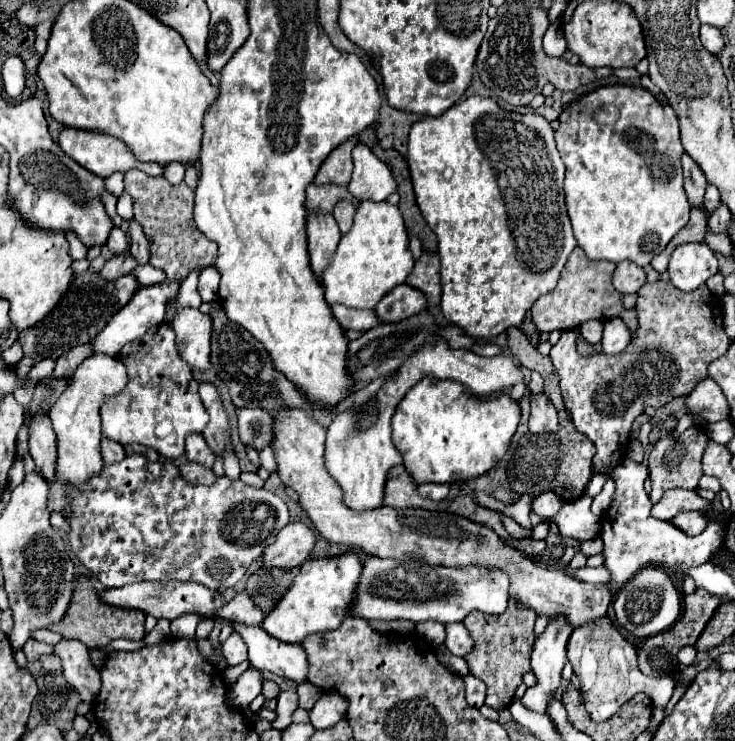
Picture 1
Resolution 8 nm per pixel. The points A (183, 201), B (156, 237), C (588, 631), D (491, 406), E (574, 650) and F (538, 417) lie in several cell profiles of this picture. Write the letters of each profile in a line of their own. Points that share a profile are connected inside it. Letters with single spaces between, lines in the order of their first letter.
A B
C E
D
F

